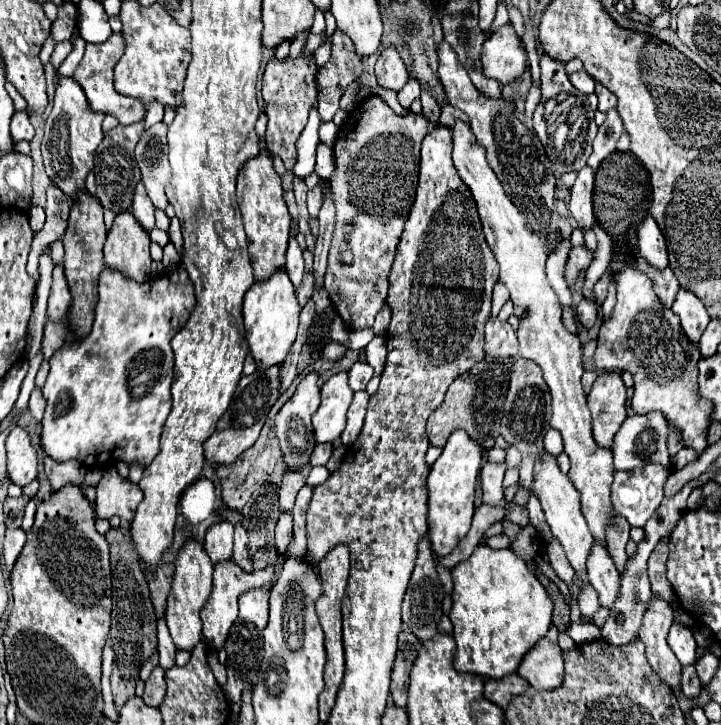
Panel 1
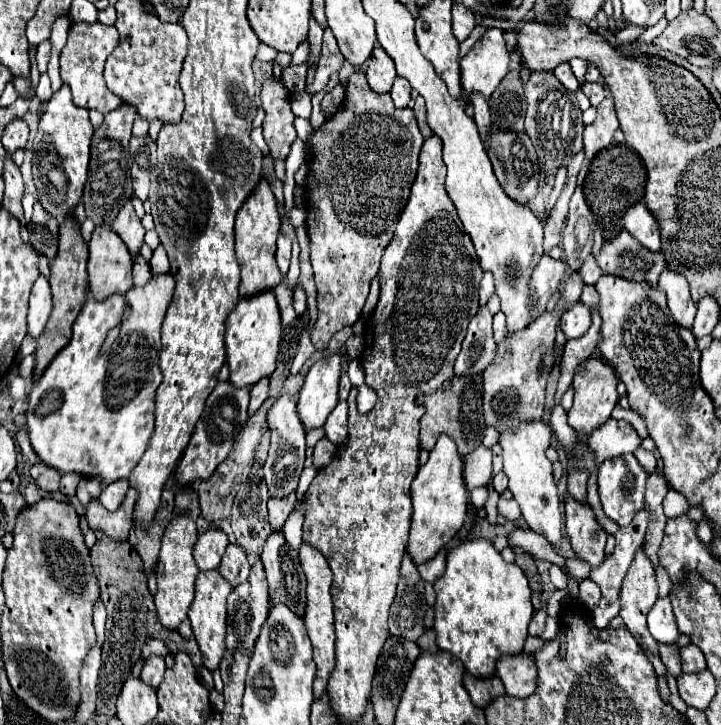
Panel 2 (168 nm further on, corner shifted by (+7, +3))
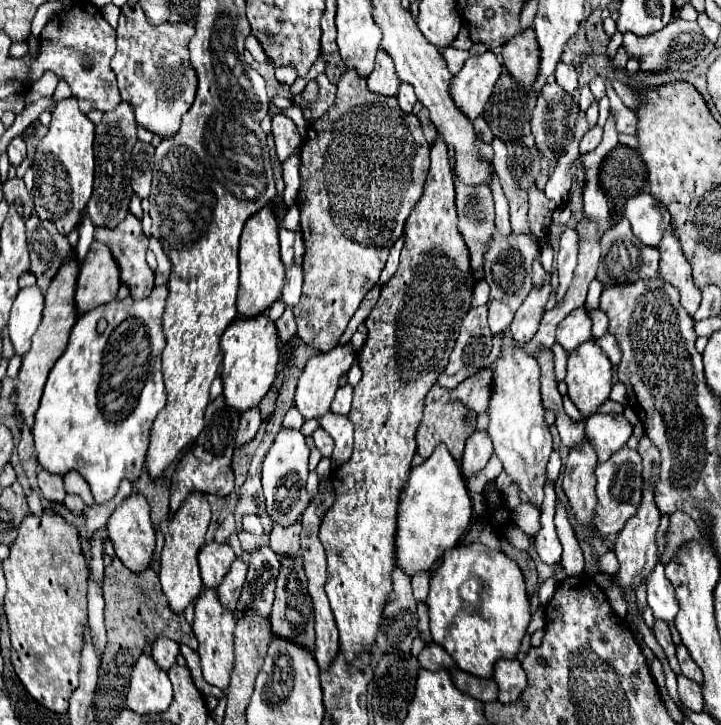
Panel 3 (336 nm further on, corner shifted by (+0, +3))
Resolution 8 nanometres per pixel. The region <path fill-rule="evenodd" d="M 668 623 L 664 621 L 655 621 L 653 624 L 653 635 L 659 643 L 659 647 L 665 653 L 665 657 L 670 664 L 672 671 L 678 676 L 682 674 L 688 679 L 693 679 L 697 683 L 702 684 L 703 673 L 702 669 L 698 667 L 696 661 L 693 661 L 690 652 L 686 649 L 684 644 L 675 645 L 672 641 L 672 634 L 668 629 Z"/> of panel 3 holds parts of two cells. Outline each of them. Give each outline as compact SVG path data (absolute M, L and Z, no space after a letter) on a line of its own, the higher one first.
M655 621L653 624L653 635L656 638L656 641L659 643L659 647L665 653L665 657L670 664L672 671L678 676L681 674L681 668L676 656L676 646L674 641L672 641L672 634L670 634L670 629L668 629L668 623L664 621Z
M678 644L676 646L676 656L680 664L681 674L688 677L688 679L693 679L694 681L697 681L697 683L702 684L702 669L698 667L696 661L693 661L690 652L688 652L688 649L686 649L684 644Z

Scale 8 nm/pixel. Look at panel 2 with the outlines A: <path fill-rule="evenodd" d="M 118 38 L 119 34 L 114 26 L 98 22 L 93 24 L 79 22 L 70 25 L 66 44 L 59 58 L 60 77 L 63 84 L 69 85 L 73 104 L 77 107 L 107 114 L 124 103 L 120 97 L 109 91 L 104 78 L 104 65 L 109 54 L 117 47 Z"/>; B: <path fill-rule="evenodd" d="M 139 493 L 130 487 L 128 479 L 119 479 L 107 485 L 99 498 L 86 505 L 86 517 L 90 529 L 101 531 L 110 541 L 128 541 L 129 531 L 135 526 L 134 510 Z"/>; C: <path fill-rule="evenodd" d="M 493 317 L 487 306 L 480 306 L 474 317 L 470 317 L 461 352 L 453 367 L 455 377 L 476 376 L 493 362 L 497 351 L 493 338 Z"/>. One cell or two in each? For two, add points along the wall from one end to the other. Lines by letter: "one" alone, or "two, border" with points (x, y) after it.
A: one
B: two, border (130, 487), (124, 494), (122, 502), (114, 511), (108, 510), (98, 498)
C: one

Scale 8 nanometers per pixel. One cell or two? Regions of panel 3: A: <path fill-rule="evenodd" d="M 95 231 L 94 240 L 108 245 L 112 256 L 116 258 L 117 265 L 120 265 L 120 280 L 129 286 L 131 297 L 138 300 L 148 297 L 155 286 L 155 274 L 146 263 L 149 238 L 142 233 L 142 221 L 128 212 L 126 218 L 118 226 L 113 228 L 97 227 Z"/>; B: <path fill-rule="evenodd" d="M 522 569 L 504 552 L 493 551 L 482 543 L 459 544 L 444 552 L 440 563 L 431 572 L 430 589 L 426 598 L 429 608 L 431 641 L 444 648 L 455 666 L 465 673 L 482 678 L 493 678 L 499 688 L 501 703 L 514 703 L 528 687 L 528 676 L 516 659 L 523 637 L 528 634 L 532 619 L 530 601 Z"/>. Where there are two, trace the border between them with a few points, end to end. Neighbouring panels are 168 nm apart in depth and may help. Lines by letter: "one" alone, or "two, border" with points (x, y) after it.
A: one
B: two, border (514, 658), (500, 658), (493, 665), (493, 677)

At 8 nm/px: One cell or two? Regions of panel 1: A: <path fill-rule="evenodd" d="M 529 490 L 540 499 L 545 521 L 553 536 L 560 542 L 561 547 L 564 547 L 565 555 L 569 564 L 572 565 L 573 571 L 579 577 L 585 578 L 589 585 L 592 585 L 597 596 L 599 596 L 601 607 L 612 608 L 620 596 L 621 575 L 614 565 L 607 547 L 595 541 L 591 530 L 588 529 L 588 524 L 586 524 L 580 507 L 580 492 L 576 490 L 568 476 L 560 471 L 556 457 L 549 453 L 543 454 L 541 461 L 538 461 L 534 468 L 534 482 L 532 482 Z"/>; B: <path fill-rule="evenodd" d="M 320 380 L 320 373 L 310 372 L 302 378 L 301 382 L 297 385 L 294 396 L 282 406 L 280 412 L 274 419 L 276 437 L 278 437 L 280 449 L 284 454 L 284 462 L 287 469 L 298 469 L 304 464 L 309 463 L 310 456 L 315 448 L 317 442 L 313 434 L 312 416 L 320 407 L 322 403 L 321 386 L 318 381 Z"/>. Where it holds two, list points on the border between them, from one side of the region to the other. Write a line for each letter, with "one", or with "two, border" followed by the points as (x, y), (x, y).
A: two, border (595, 541), (587, 558), (585, 578)
B: one

